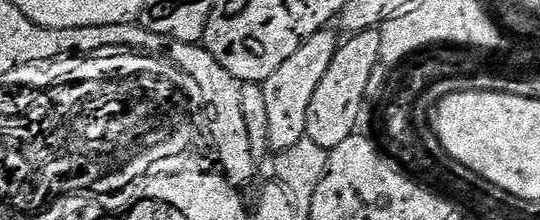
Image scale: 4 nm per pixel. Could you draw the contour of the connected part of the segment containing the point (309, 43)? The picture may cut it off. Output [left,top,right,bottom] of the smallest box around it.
[262,29,338,152]

